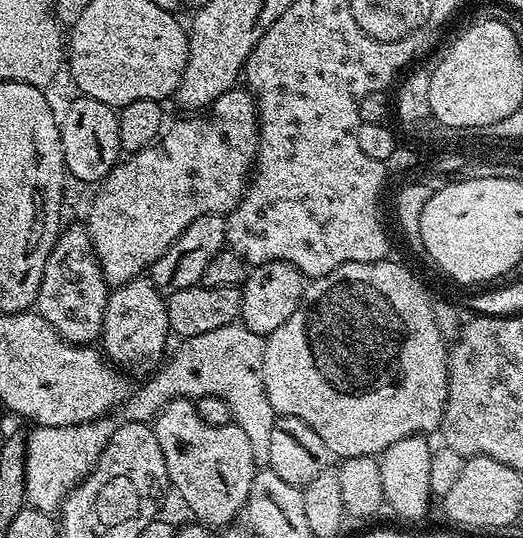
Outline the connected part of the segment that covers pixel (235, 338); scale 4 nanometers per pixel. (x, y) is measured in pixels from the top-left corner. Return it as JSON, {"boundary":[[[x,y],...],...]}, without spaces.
{"boundary":[[[234,323],[207,334],[187,337],[181,344],[183,345],[150,380],[129,395],[121,405],[121,419],[126,422],[149,423],[170,400],[222,397],[231,408],[232,420],[246,434],[257,465],[267,465],[270,430],[277,415],[270,406],[270,398],[266,398],[265,384],[262,382],[263,337],[243,324]]]}

